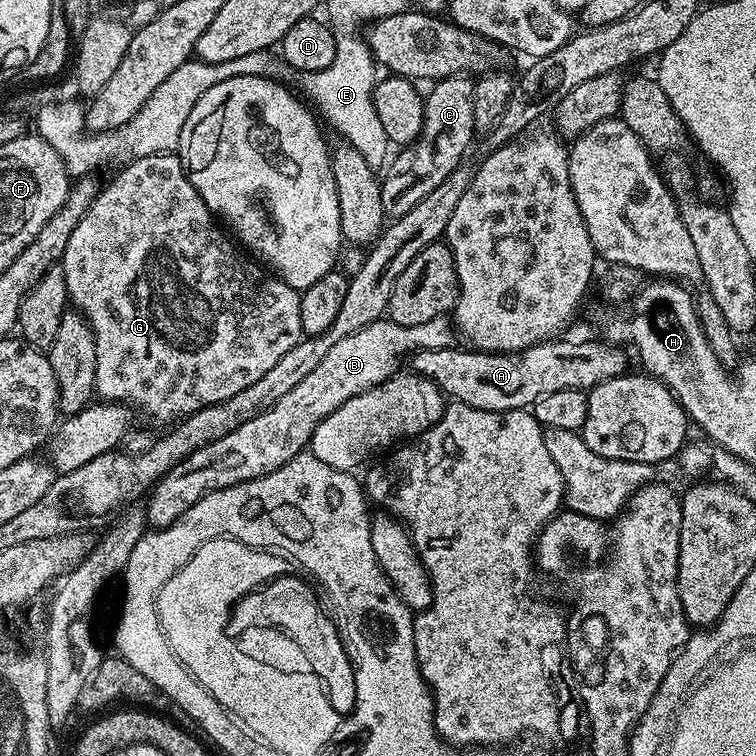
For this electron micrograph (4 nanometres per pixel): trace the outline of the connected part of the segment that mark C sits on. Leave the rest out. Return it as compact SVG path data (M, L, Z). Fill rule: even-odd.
M467 75L451 76L435 81L424 96L424 117L422 134L413 144L401 147L400 152L391 157L387 165L389 176L381 179L382 206L385 217L395 218L406 214L413 206L418 206L430 190L442 186L446 178L460 164L465 163L468 147L472 144L472 135L478 132L474 118L472 101L473 81ZM392 164L392 165L391 165Z

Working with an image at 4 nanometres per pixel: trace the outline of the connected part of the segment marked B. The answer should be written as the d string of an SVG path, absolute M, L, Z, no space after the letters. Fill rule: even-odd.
M435 316L430 318L430 322L422 322L418 326L398 326L387 318L370 322L370 326L362 326L362 330L350 334L350 338L342 338L342 342L337 342L328 351L326 358L322 358L319 366L311 374L306 374L306 379L298 382L298 386L294 386L294 390L290 390L290 394L285 394L278 402L274 402L274 406L270 406L270 410L258 414L258 418L250 418L250 422L242 422L242 426L238 426L238 430L233 430L231 434L226 434L226 438L218 438L218 442L210 442L206 446L194 450L194 454L190 454L181 464L171 468L163 479L152 488L147 497L147 523L152 528L165 528L186 510L190 510L190 506L194 506L194 502L206 498L206 494L241 484L247 480L262 478L274 470L286 466L286 462L290 462L290 458L294 458L311 445L316 425L322 422L322 418L334 414L334 410L338 410L338 406L342 406L342 402L350 402L350 398L397 375L401 371L400 359L403 356L404 359L411 357L412 353L420 352L424 348L426 350L451 348L453 344L454 324L448 316Z

